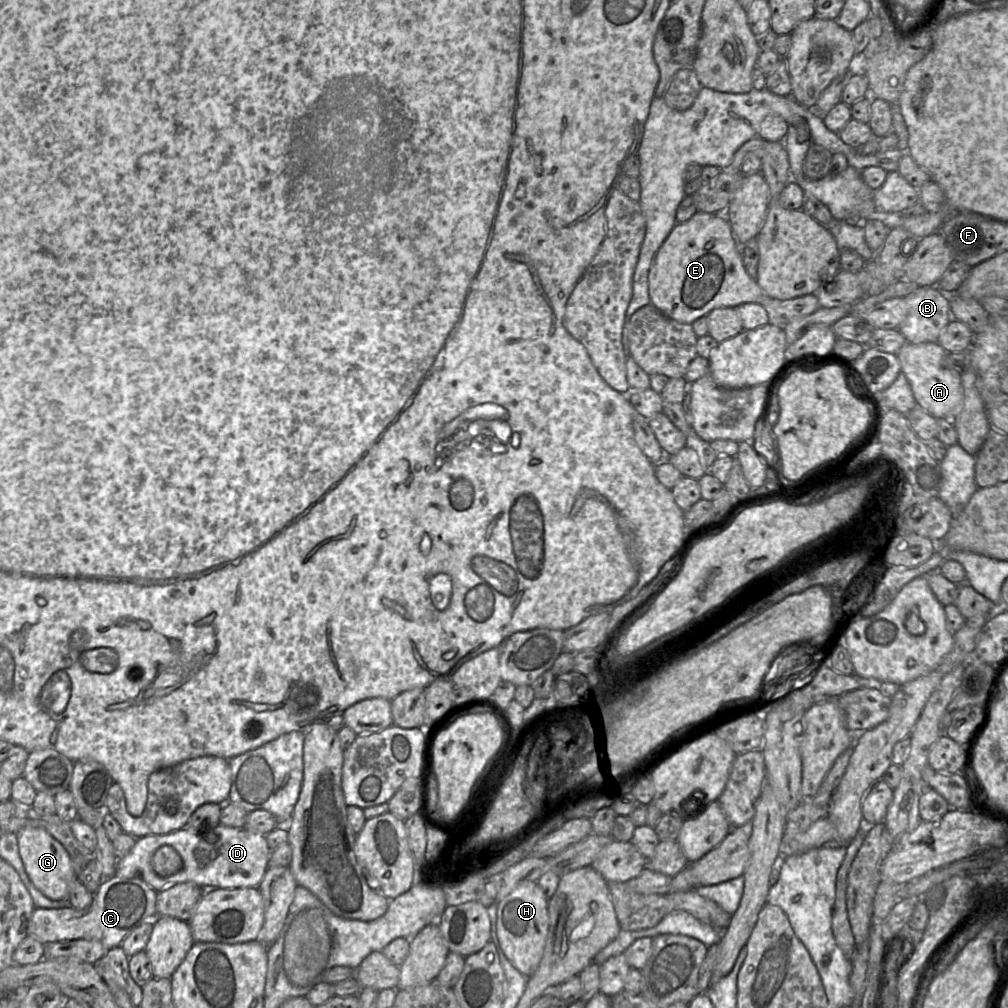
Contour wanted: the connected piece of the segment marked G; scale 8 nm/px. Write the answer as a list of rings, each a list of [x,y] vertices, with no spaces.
[[[25,827],[16,834],[20,857],[34,887],[51,900],[68,900],[69,882],[77,877],[67,850],[43,828]]]

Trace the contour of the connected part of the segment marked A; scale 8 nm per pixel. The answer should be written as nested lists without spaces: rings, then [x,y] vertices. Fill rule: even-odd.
[[[906,342],[896,354],[917,405],[938,419],[954,418],[963,402],[961,374],[944,366],[946,354],[938,342]]]

